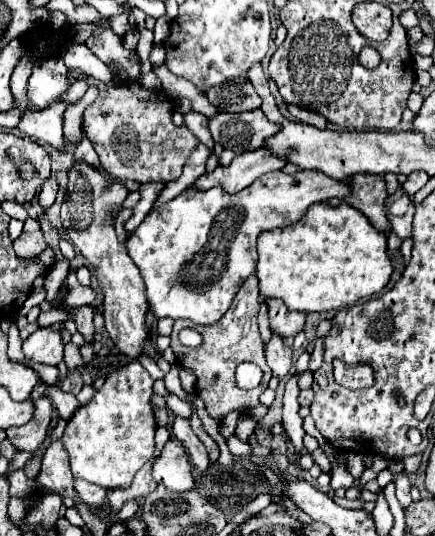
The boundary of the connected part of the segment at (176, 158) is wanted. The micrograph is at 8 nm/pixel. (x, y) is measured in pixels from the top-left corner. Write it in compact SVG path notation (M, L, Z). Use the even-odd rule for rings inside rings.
M68 69L68 83L86 81L88 87L98 89L96 101L82 113L82 131L94 145L100 157L102 171L118 179L156 179L172 181L182 175L182 167L190 151L198 145L198 139L188 127L176 127L172 123L174 99L162 91L148 91L138 81L102 83L80 69Z

